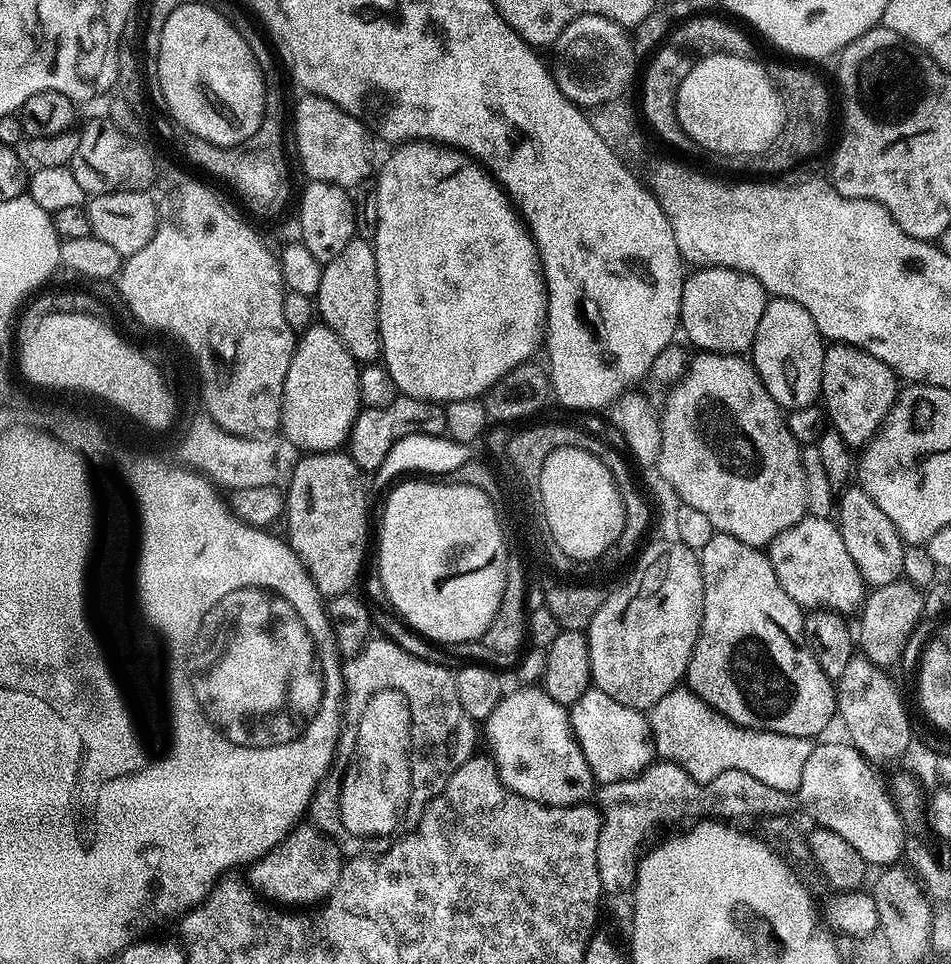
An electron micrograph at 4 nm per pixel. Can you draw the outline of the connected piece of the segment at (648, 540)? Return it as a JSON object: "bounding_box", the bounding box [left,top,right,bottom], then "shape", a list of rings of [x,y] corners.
{"bounding_box":[620,410,709,556],"shape":[[[656,410],[652,420],[656,423],[657,436],[659,437],[655,456],[652,456],[650,460],[641,460],[636,449],[630,448],[632,447],[632,444],[630,444],[627,446],[626,452],[631,459],[625,453],[620,457],[625,476],[628,476],[628,483],[632,487],[633,493],[637,495],[637,500],[640,500],[645,508],[644,525],[641,525],[640,532],[632,541],[632,548],[629,549],[629,552],[632,556],[636,552],[646,556],[648,552],[652,551],[652,548],[659,547],[660,544],[675,544],[676,547],[684,548],[685,552],[692,554],[696,552],[694,551],[694,544],[688,544],[688,542],[682,540],[682,534],[680,534],[680,528],[678,528],[678,514],[680,514],[680,510],[690,508],[694,512],[700,512],[706,520],[709,520],[708,515],[701,512],[700,508],[697,508],[691,501],[685,500],[683,493],[680,493],[680,489],[676,488],[676,485],[672,484],[672,481],[664,476],[660,459],[663,456],[665,413],[662,410]]]}

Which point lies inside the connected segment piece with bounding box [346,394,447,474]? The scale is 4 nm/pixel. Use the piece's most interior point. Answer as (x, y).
(376, 430)

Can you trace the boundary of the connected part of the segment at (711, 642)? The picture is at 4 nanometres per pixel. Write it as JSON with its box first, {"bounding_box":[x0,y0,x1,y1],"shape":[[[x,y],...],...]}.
{"bounding_box":[687,534,837,738],"shape":[[[715,534],[698,555],[704,583],[704,613],[688,663],[687,687],[714,711],[743,728],[816,738],[831,720],[837,719],[836,690],[808,648],[800,605],[782,590],[774,566],[770,566],[767,555],[759,548],[751,548],[733,536]]]}

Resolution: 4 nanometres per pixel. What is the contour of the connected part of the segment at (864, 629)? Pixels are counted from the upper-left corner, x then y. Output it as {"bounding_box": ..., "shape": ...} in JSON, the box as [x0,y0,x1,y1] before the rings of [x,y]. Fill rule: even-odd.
{"bounding_box":[858,578,925,669],"shape":[[[903,578],[890,582],[881,588],[872,588],[865,595],[864,603],[859,609],[860,632],[858,628],[858,644],[862,647],[862,654],[879,668],[891,669],[891,664],[900,660],[920,615],[924,612],[925,593],[908,580]]]}

